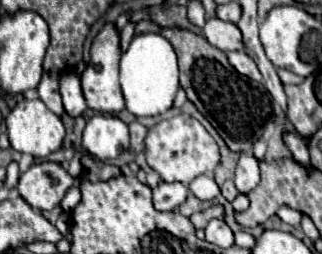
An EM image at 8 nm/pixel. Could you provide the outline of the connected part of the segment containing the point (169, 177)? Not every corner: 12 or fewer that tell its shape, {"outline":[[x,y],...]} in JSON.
{"outline":[[180,113],[146,135],[146,163],[162,183],[212,175],[220,149]]}

